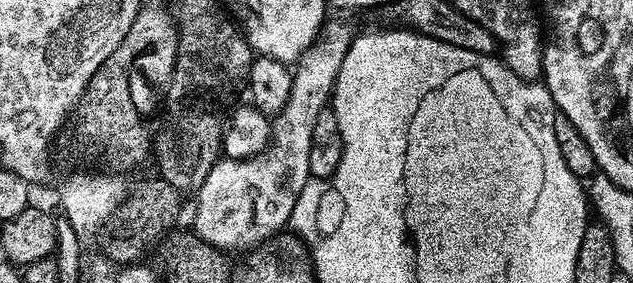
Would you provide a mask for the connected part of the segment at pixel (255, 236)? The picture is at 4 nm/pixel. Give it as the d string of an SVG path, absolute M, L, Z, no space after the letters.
M334 17L328 18L309 49L299 59L296 59L291 72L291 88L288 100L278 113L270 120L271 138L266 151L252 155L250 159L229 159L221 157L209 169L209 177L205 177L199 190L194 192L195 227L194 234L224 253L239 251L242 247L255 249L262 239L275 234L281 227L286 228L291 222L293 205L297 205L297 197L311 178L309 169L309 149L313 137L313 125L320 113L331 102L331 92L335 89L335 78L341 69L341 61L345 61L345 53L353 38L353 30L347 23L342 23Z

